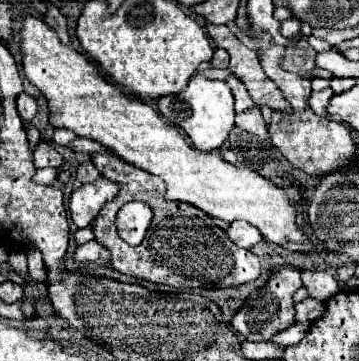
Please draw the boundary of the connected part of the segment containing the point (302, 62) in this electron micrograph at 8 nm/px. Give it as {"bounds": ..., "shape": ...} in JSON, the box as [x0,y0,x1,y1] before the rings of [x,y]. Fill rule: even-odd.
{"bounds":[282,40,316,78],"shape":[[[300,40],[300,42],[288,44],[284,48],[286,48],[286,54],[284,54],[284,60],[282,60],[284,70],[312,78],[312,72],[316,68],[314,66],[316,52],[310,48],[310,44],[306,40]]]}

